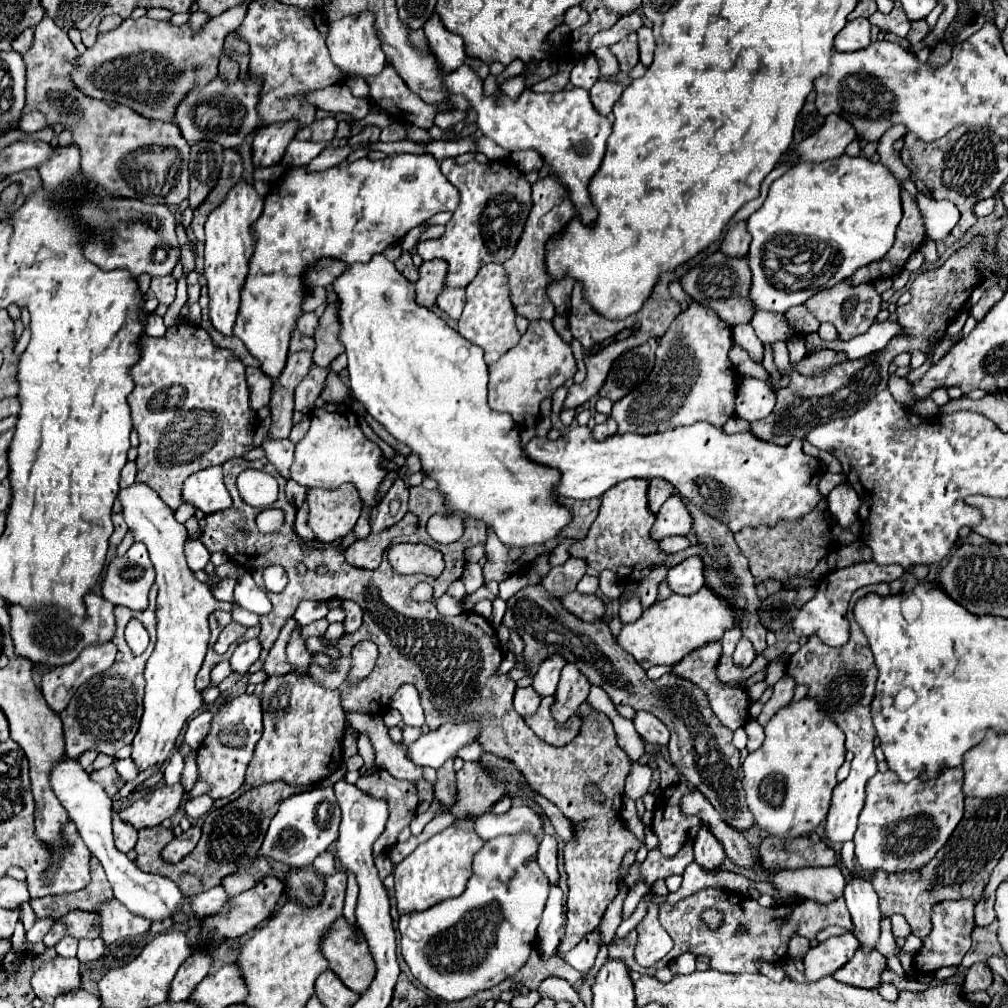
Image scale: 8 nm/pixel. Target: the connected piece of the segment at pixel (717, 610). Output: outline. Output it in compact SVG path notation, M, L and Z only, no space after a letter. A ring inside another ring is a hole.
M703 586L691 596L671 594L667 600L655 602L641 614L637 622L623 626L621 634L617 636L617 642L645 670L655 664L675 666L683 656L691 654L693 650L709 642L719 642L725 630L739 624L741 618L737 614L739 612L735 612L735 608L727 600L717 596L709 586Z

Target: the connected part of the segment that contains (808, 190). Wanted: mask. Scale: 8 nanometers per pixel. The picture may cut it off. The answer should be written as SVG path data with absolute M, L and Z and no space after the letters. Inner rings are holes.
M847 154L821 164L797 164L777 178L763 206L747 220L747 232L751 234L747 258L753 274L749 294L755 310L785 314L815 292L835 286L839 280L853 276L857 268L883 258L895 242L895 230L901 220L899 190L899 182L883 164L875 164L863 156L851 158ZM813 242L825 242L825 258L833 262L835 272L823 286L813 288L813 284L807 284L793 292L793 278L779 276L765 266L765 260L793 262L793 258L805 252Z

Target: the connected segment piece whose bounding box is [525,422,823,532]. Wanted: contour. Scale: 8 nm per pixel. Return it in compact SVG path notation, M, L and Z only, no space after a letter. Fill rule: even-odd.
M707 422L647 436L631 432L623 436L617 434L603 442L593 440L587 426L578 425L559 440L531 438L525 452L531 460L561 472L557 488L561 496L591 500L623 480L651 480L659 476L669 480L681 496L711 518L723 522L731 532L739 532L739 528L745 526L759 528L775 526L781 520L799 520L823 500L817 488L823 474L819 460L801 450L801 440L777 446L759 440L751 432L725 434L721 428Z

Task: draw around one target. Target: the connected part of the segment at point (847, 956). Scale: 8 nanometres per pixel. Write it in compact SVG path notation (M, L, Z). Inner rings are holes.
M853 932L829 938L819 946L811 948L803 960L807 980L815 982L819 978L831 976L835 970L845 966L855 956L857 948L859 948L859 940L853 936Z

